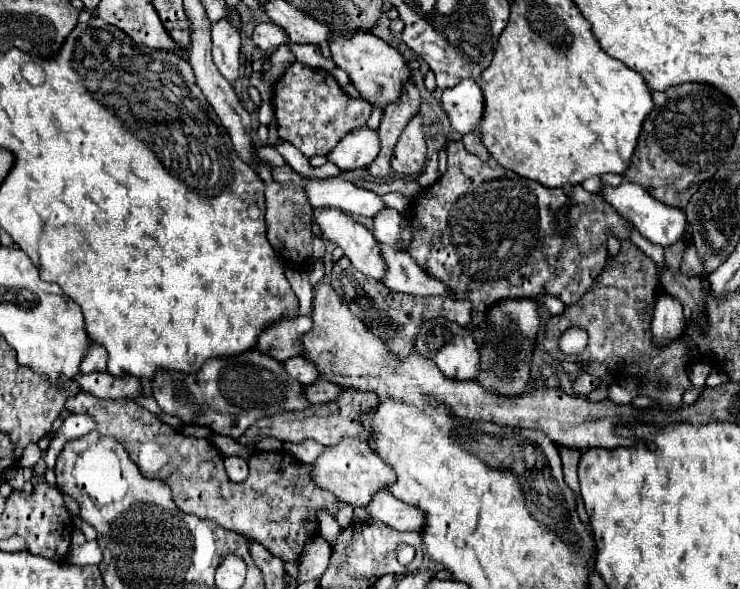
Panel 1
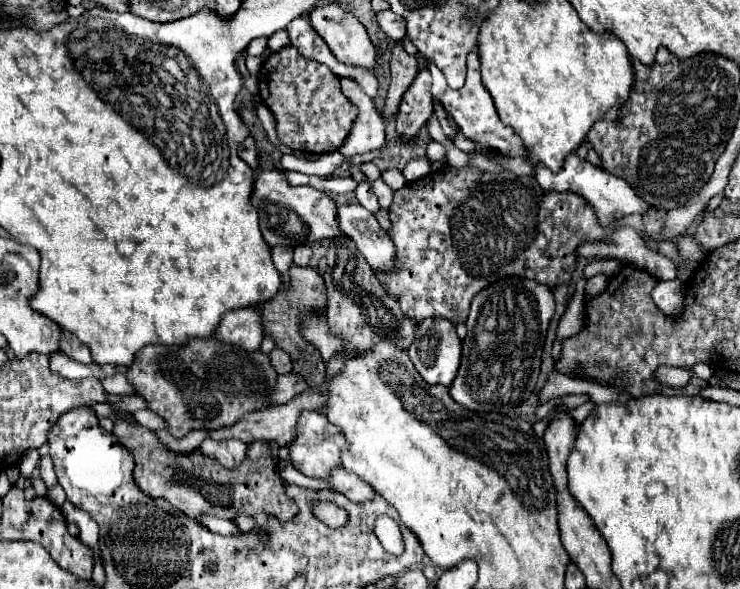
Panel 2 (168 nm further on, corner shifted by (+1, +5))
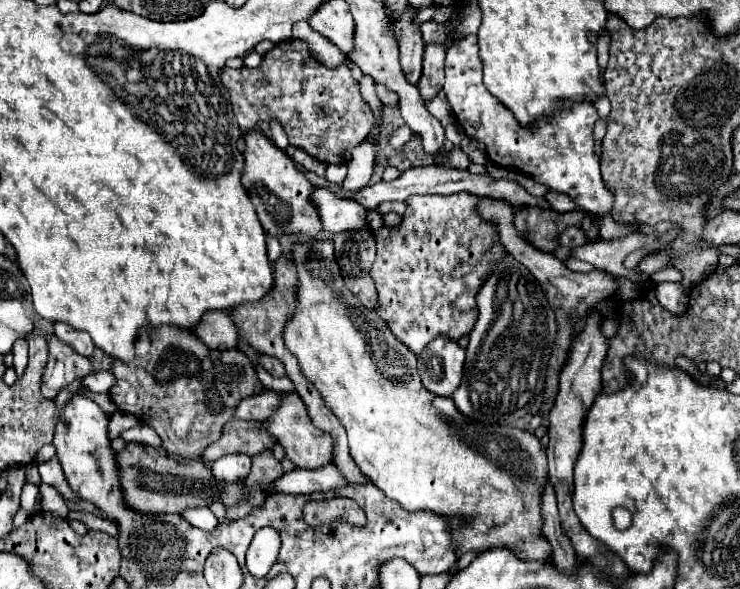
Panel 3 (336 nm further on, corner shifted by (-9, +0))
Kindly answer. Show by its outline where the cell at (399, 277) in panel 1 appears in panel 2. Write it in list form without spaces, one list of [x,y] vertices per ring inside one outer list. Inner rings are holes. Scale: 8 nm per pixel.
[[[360,204],[338,206],[340,232],[350,236],[360,254],[368,260],[372,270],[392,270],[394,268],[394,244],[386,230],[380,228],[374,214],[364,210]]]

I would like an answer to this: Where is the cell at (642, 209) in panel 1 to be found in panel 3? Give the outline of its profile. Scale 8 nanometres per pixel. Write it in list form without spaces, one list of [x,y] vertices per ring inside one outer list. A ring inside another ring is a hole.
[[[466,35],[466,37],[454,41],[454,47],[450,47],[446,53],[444,69],[446,69],[444,95],[446,95],[448,103],[452,105],[460,127],[464,129],[464,133],[468,137],[486,145],[486,153],[492,163],[502,165],[502,167],[514,167],[514,169],[530,175],[534,181],[544,183],[552,191],[566,193],[580,209],[584,209],[596,217],[604,217],[604,215],[612,213],[614,191],[604,183],[604,179],[600,175],[600,163],[594,155],[592,129],[598,119],[598,113],[594,107],[590,107],[590,103],[584,103],[584,105],[580,103],[578,107],[566,107],[566,111],[562,111],[562,115],[554,115],[554,119],[542,119],[542,123],[534,123],[534,127],[530,131],[530,129],[520,127],[520,123],[514,119],[514,115],[510,115],[510,111],[498,99],[494,99],[494,95],[490,95],[490,91],[486,91],[486,87],[482,83],[482,59],[478,55],[476,35]]]

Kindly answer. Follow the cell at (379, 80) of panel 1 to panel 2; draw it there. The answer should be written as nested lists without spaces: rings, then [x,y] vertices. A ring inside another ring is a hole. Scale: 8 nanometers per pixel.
[[[332,2],[332,4],[324,4],[324,6],[318,6],[316,10],[312,10],[308,14],[308,20],[312,24],[312,28],[318,32],[318,36],[328,44],[328,48],[332,50],[332,54],[344,62],[344,64],[350,64],[350,66],[364,66],[364,68],[374,68],[376,66],[376,48],[372,46],[364,26],[358,22],[356,16],[352,16],[348,10],[344,10],[340,4]]]

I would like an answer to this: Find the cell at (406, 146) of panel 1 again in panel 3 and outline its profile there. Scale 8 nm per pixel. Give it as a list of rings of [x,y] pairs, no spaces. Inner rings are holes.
[[[440,43],[426,45],[424,69],[422,69],[422,77],[416,85],[422,101],[430,101],[442,91],[442,85],[444,85],[444,57],[446,57],[446,49]]]

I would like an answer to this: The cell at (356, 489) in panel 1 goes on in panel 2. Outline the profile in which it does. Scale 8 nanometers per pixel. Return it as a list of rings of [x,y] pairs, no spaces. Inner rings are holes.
[[[304,410],[298,418],[298,424],[296,424],[296,436],[294,436],[292,444],[288,446],[290,462],[302,474],[326,480],[330,476],[330,470],[340,464],[340,452],[342,452],[344,446],[346,446],[346,440],[342,436],[342,432],[336,430],[336,426],[330,424],[328,418],[322,412]]]

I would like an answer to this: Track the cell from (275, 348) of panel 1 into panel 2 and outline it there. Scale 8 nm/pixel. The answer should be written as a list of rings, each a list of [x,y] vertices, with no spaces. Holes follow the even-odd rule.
[[[256,308],[226,312],[214,336],[220,342],[228,342],[244,350],[260,350],[260,344],[264,340],[260,326],[260,312]]]

